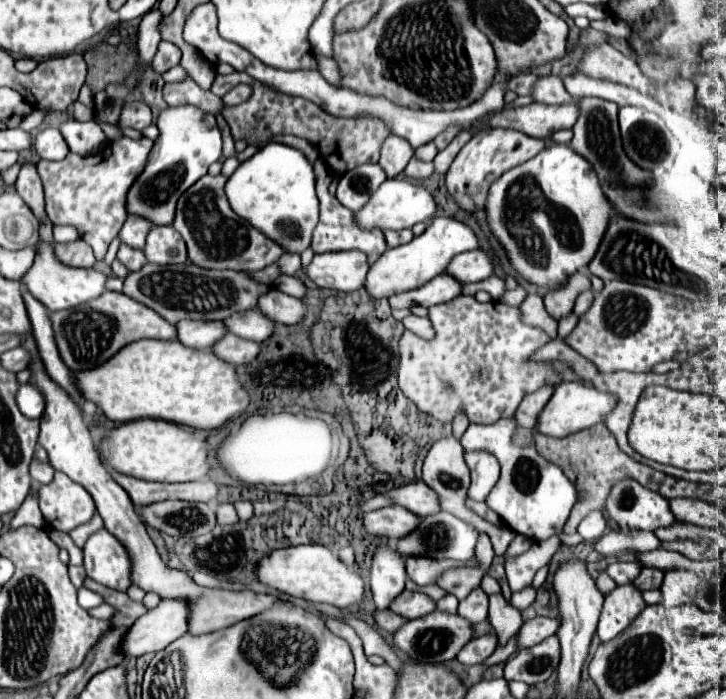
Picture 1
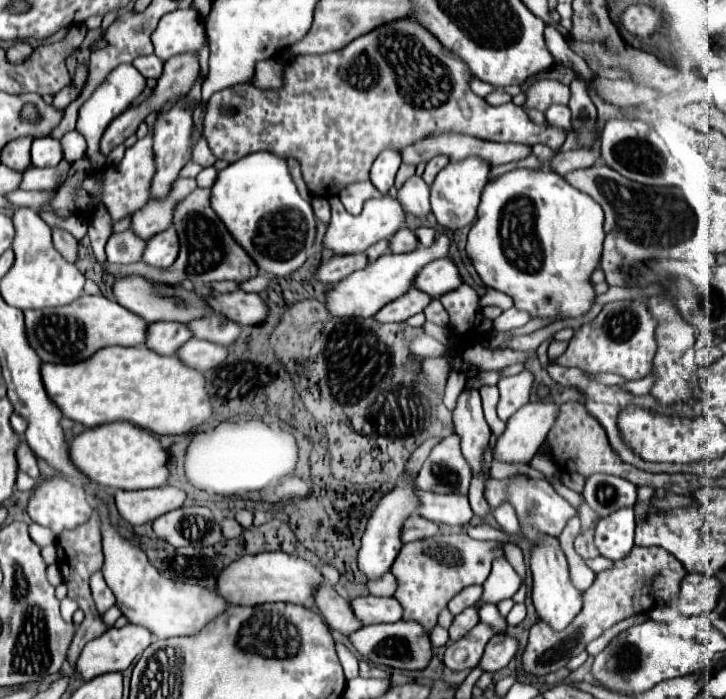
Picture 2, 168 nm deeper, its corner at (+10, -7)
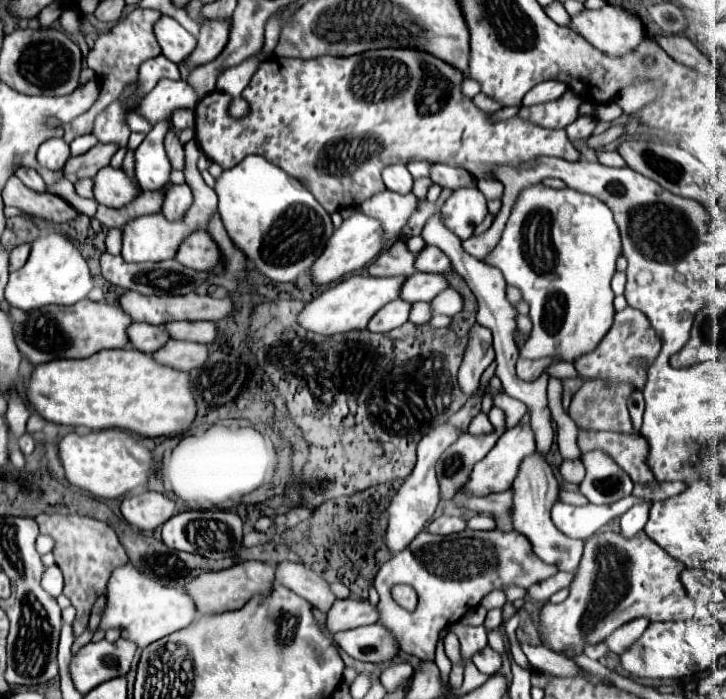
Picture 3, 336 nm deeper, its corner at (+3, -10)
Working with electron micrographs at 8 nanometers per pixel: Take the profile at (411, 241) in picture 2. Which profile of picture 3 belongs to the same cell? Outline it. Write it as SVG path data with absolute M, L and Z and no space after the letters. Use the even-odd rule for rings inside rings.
M427 246L421 250L421 254L417 254L415 270L431 272L431 274L449 274L453 266L449 258L437 246Z

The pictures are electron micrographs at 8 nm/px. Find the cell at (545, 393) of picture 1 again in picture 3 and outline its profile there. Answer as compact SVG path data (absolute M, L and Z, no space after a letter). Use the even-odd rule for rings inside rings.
M539 358L539 360L523 360L517 362L517 376L521 380L535 380L541 376L541 372L551 366L551 358Z

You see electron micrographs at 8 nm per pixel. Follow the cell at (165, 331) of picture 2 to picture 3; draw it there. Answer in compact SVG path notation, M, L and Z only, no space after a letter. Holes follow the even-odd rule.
M139 322L127 326L127 336L129 336L129 344L145 354L153 354L155 350L159 350L159 346L163 346L163 342L169 340L165 326L139 324Z

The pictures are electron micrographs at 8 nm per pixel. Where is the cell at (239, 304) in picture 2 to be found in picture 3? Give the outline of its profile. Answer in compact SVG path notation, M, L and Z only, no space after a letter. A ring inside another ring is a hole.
M125 292L119 296L119 306L123 312L131 316L133 322L147 322L147 324L167 324L173 320L219 320L227 318L233 310L233 304L229 298L215 300L211 296L197 296L197 294L185 294L185 296L143 296L139 292Z

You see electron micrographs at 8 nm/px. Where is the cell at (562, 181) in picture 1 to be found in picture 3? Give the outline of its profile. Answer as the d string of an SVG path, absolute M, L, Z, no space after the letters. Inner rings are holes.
M543 184L521 192L499 244L485 258L487 264L503 272L507 284L517 286L523 292L523 298L531 308L529 318L533 322L533 332L519 351L521 358L557 356L559 360L573 364L579 356L585 356L599 346L615 316L611 276L615 274L615 260L619 254L621 240L613 214L607 210L607 204L599 202L595 196L571 188L555 190Z

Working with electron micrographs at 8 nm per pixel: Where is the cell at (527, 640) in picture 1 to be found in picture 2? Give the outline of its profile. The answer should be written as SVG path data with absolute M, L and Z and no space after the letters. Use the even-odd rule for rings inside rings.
M502 633L502 635L494 635L482 655L482 661L480 661L480 667L484 671L498 671L502 667L506 667L510 663L510 659L516 657L518 653L518 639L508 635L508 633Z

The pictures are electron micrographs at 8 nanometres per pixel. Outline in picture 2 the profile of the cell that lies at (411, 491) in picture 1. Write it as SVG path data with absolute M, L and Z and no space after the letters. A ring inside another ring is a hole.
M416 491L418 513L440 525L468 525L472 521L472 509L468 497L438 495L430 491Z

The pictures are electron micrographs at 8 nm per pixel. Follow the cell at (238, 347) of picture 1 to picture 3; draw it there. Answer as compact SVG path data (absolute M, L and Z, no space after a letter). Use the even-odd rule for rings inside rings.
M169 340L165 342L159 350L155 350L153 360L157 364L189 372L193 368L203 366L207 358L207 346L199 342L179 342L179 340Z

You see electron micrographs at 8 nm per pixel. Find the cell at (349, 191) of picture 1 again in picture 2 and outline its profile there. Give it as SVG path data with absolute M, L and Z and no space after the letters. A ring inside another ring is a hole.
M358 181L358 183L350 183L344 189L338 191L338 199L342 201L342 205L346 207L348 213L358 215L362 211L362 205L366 199L372 199L380 195L376 191L376 187L370 181Z

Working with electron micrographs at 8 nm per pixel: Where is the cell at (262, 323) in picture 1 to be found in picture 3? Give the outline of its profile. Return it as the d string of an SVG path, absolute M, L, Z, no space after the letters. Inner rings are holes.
M167 322L165 330L173 340L191 340L201 344L209 344L215 340L213 322Z

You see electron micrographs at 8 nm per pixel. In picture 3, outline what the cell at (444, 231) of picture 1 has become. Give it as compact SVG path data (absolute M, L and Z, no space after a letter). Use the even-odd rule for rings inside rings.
M349 276L339 284L325 290L321 296L305 304L305 308L297 314L297 324L309 332L331 336L343 334L349 330L361 330L367 326L371 316L381 310L387 302L395 300L399 294L399 286L405 278L375 278L375 276Z

